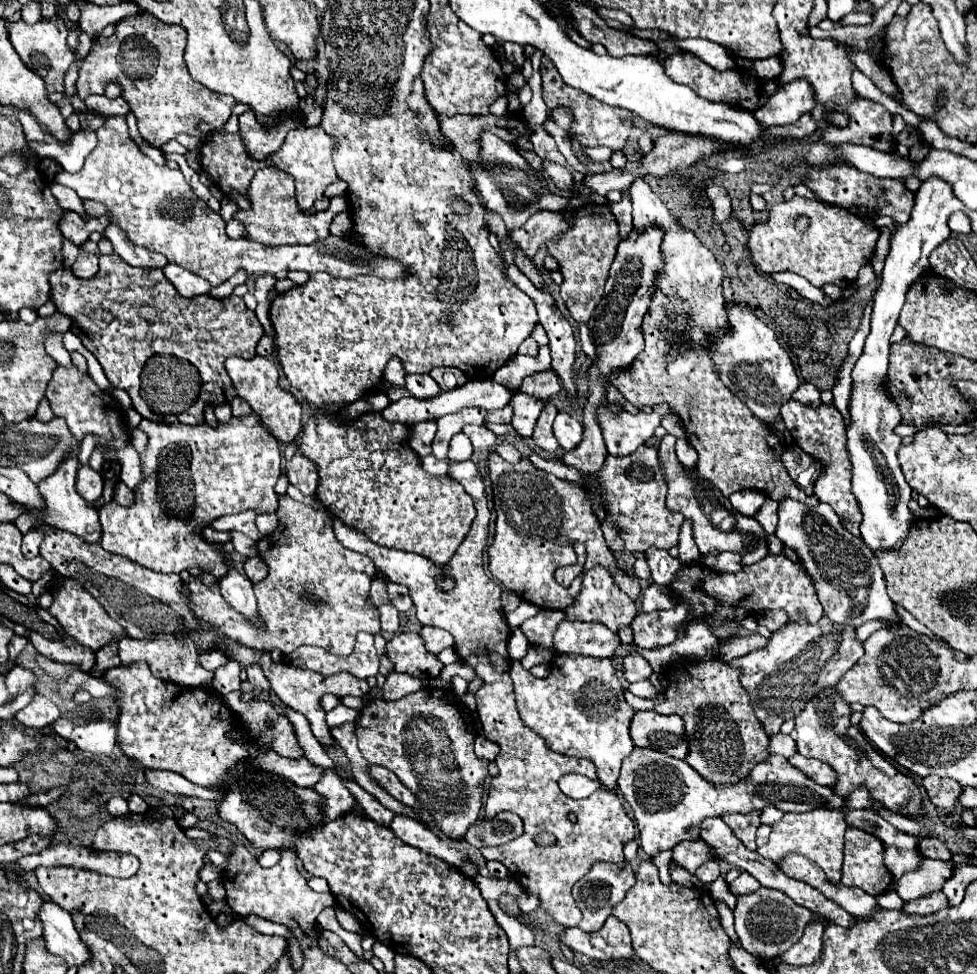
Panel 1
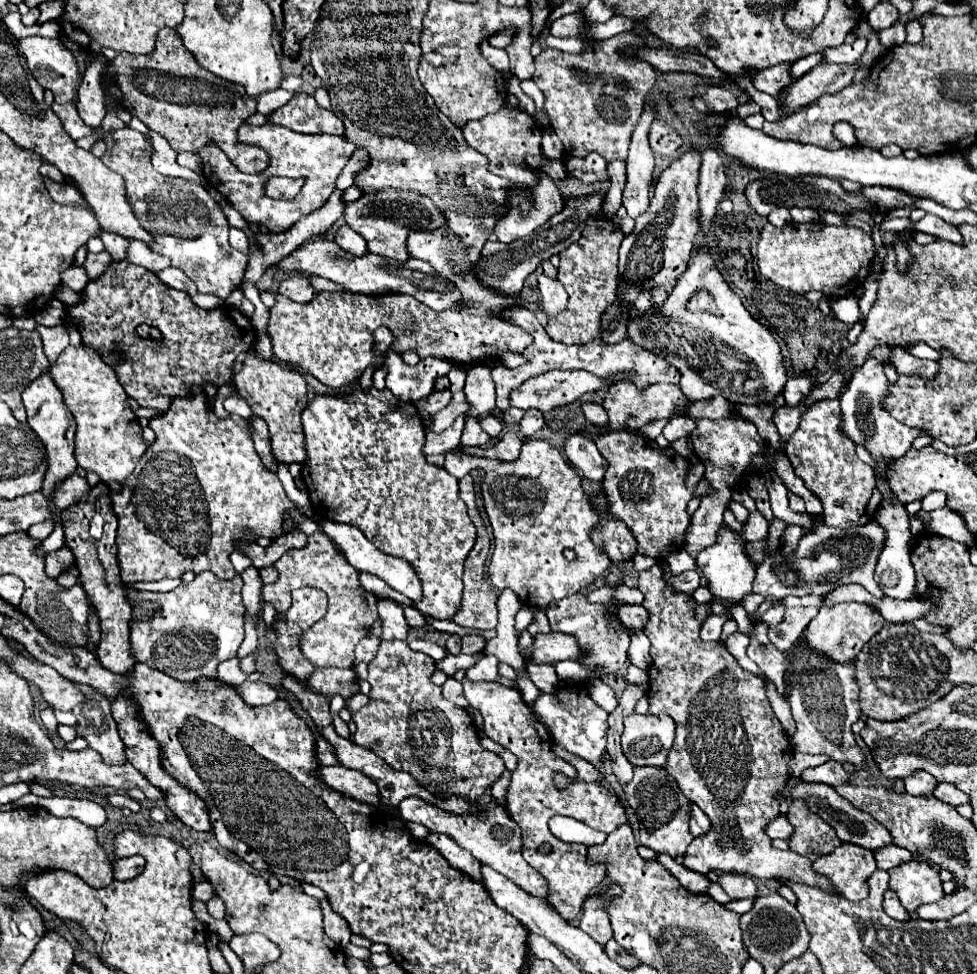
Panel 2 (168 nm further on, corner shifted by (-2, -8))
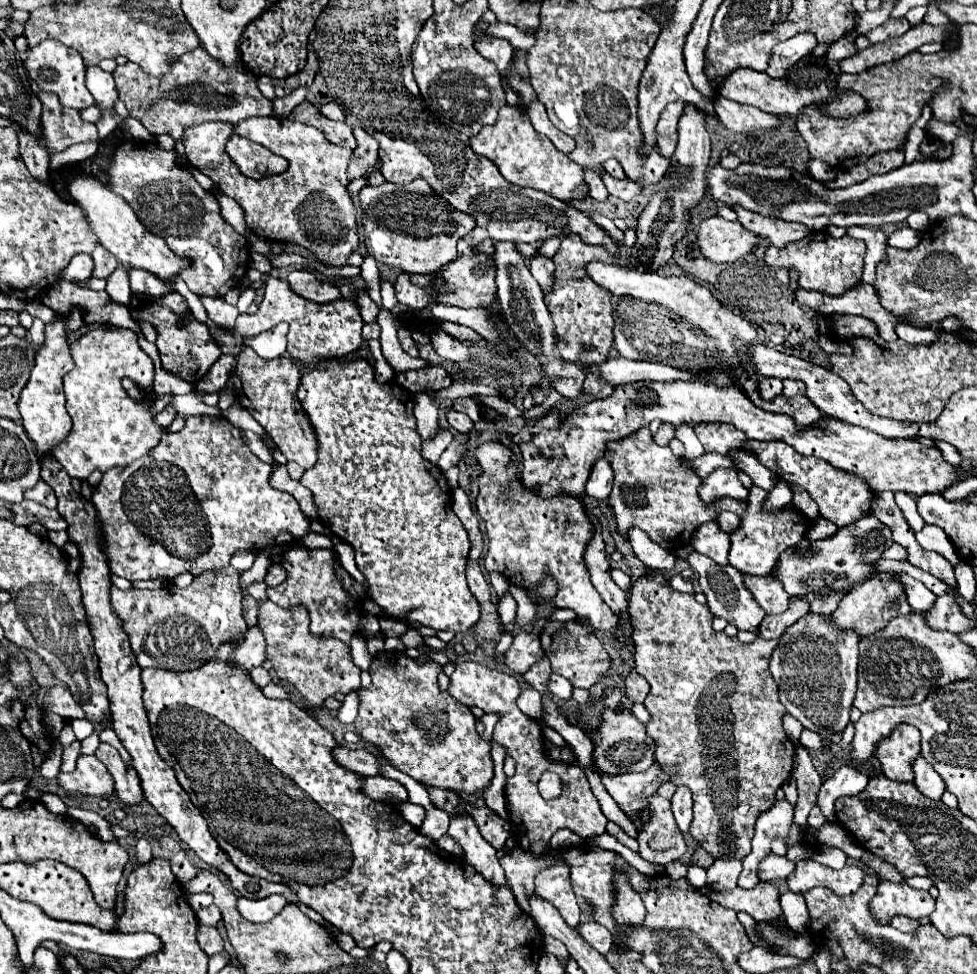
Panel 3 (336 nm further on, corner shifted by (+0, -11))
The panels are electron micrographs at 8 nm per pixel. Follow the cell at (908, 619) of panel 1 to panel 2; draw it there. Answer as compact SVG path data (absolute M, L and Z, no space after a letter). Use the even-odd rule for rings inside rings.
M868 521L868 525L860 525L854 529L834 529L818 523L808 533L802 535L796 549L790 555L782 551L774 557L766 557L762 565L756 569L754 591L760 595L772 595L776 599L788 595L826 595L840 585L858 583L866 587L872 595L885 597L878 591L874 583L874 567L880 549L884 547L884 529L876 525L876 521Z

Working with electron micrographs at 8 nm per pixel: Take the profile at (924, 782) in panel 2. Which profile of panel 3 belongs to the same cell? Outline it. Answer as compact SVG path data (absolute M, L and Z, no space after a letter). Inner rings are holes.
M900 724L894 728L892 736L886 738L876 752L884 774L896 782L912 782L912 764L920 756L920 732L910 724Z

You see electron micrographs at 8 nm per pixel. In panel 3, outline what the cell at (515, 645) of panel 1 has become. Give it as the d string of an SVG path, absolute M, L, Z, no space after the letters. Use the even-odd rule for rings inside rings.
M510 594L502 596L502 600L498 602L498 612L500 612L502 624L512 624L514 622L514 618L516 618L516 604L514 604L514 598Z

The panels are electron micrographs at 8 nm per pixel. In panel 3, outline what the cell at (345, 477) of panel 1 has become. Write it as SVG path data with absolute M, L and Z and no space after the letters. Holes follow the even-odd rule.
M334 360L334 362L316 364L314 368L308 368L306 374L300 380L300 386L298 386L298 400L300 400L308 420L312 424L316 440L318 440L318 462L304 472L300 482L314 496L314 504L316 504L316 510L318 510L318 520L328 530L332 530L340 540L348 542L354 548L356 564L358 564L360 572L368 580L368 594L378 606L384 608L386 618L418 620L424 626L430 626L434 630L450 630L450 632L456 632L456 634L464 634L466 630L470 630L476 624L476 620L480 616L478 600L474 600L472 592L468 590L466 576L464 576L466 558L468 558L468 550L470 550L470 540L468 540L468 532L462 526L460 518L450 508L450 488L448 488L444 472L436 464L432 464L432 462L428 462L428 460L424 460L420 456L422 438L420 438L420 434L416 430L416 418L412 414L414 396L408 396L408 394L410 392L406 392L406 388L402 388L398 382L386 382L386 384L374 382L374 368L364 360L356 360L356 362L348 362L348 364L340 364L340 362Z

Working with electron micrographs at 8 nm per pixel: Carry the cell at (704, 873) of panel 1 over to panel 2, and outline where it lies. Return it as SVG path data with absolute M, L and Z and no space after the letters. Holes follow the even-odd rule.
M712 883L712 885L710 885L708 895L710 895L716 903L720 903L720 905L726 905L726 903L730 903L730 901L732 901L732 899L728 897L728 893L724 893L724 889L722 889L718 883Z

